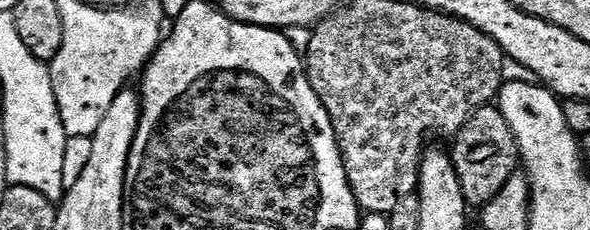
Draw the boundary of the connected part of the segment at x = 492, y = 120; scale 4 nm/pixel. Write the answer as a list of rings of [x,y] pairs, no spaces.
[[[496,106],[477,108],[476,113],[461,126],[451,144],[452,165],[462,186],[464,201],[469,206],[488,204],[518,171],[519,164],[516,163],[522,160],[514,134]]]

